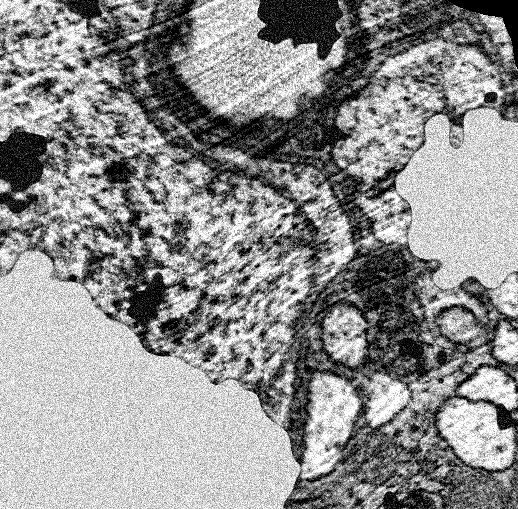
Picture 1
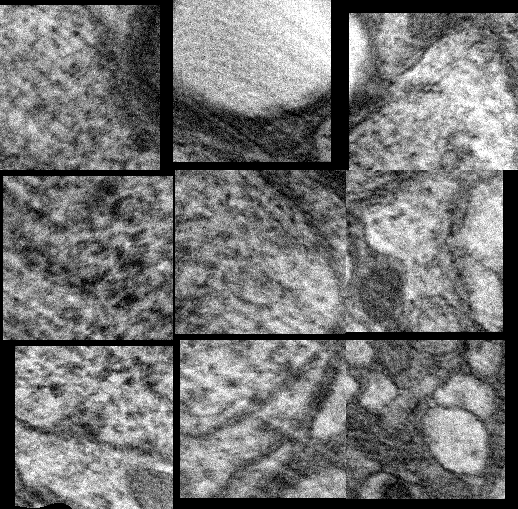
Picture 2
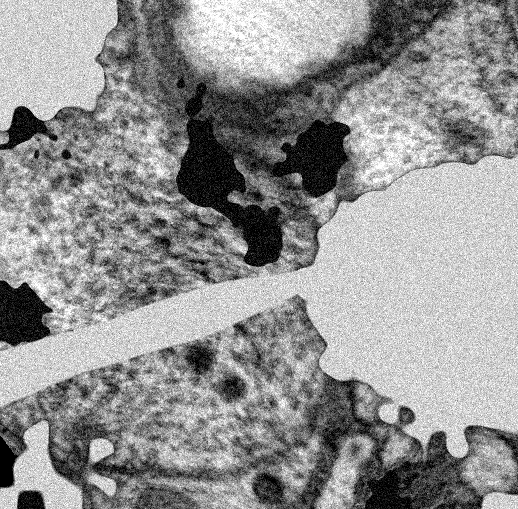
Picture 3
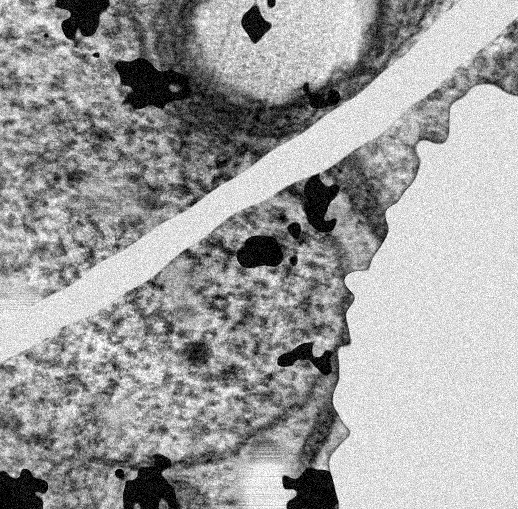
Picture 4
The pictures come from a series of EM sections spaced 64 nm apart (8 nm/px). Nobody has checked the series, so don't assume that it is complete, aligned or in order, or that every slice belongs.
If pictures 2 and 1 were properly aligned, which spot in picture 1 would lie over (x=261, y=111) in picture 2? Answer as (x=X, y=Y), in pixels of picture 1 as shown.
(x=283, y=110)

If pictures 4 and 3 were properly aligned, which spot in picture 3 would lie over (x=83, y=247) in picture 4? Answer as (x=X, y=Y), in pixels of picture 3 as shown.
(x=85, y=248)

